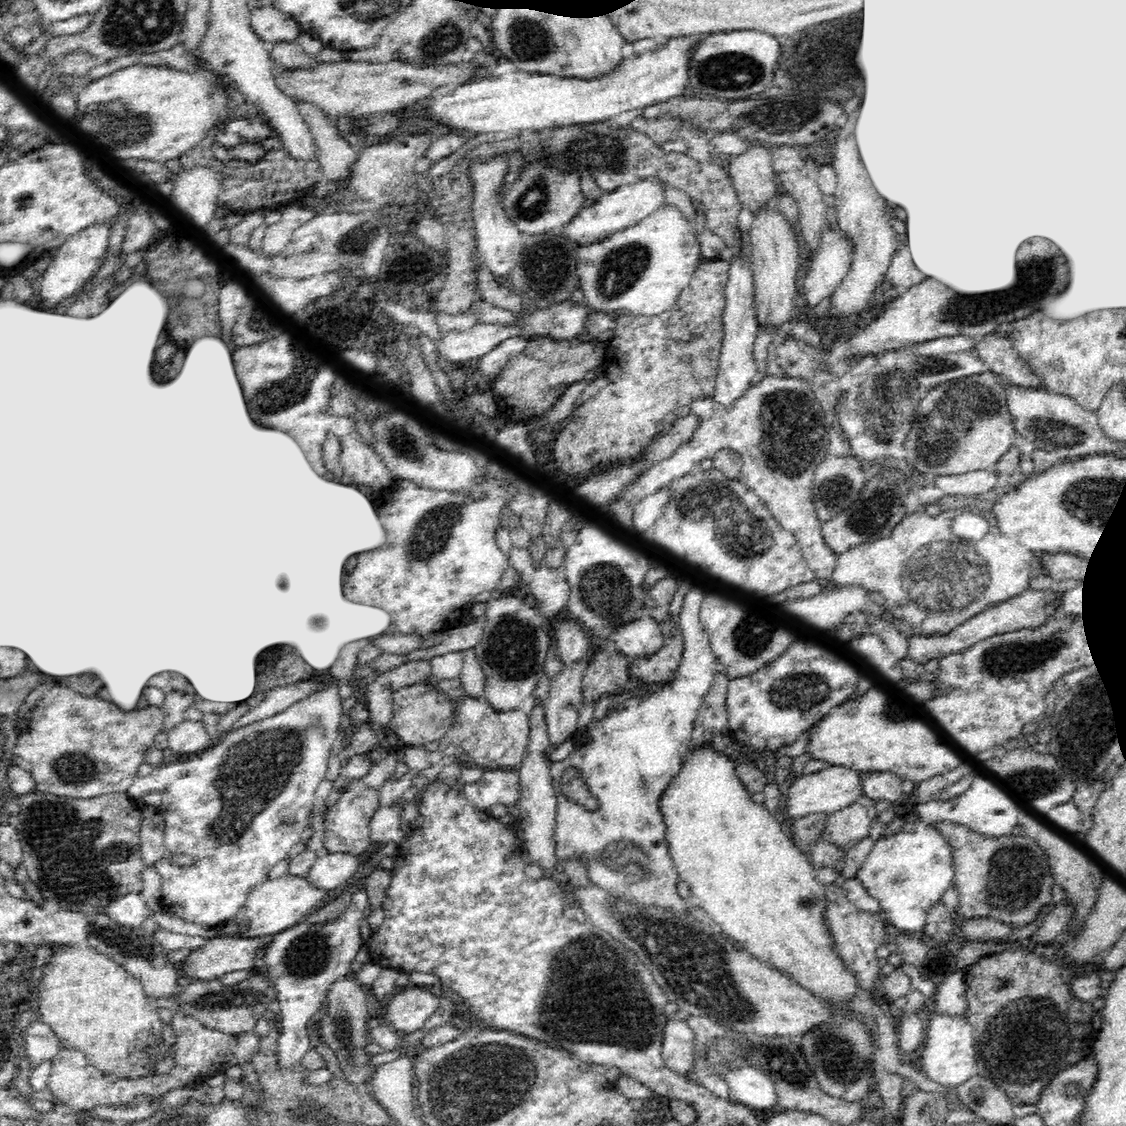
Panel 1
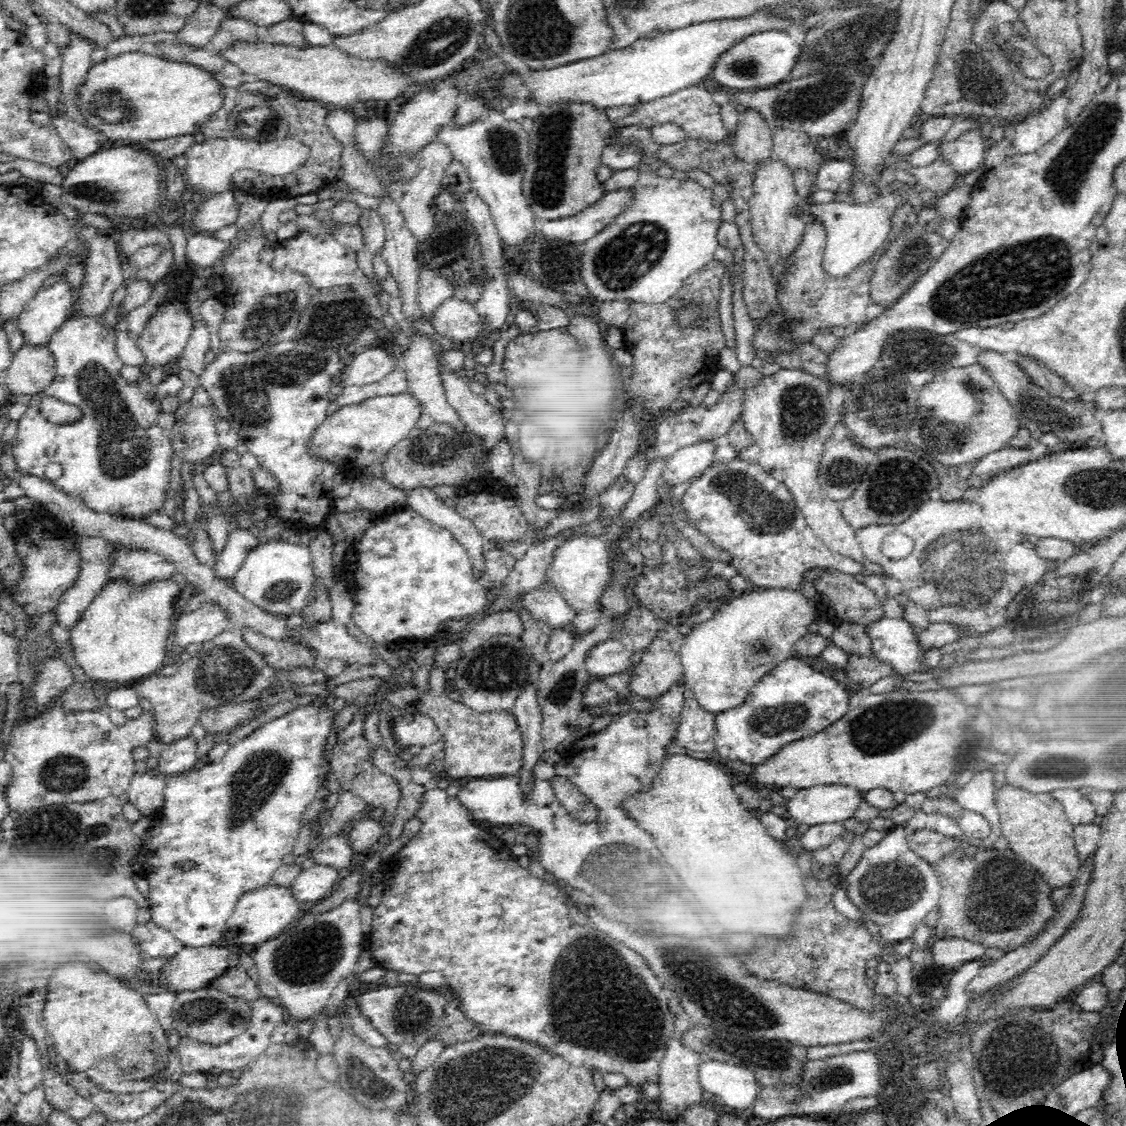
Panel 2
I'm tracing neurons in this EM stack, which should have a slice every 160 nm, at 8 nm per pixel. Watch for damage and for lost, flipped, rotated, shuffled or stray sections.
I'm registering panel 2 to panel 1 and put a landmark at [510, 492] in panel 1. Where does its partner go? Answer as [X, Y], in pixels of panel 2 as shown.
[492, 517]

